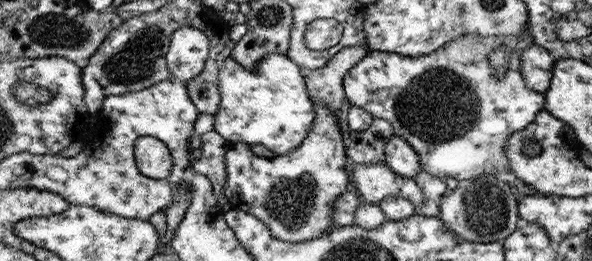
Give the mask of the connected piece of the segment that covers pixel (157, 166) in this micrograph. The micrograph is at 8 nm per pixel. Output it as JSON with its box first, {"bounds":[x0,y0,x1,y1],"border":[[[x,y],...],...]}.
{"bounds":[136,137,175,179],"border":[[[154,137],[141,138],[136,151],[140,170],[156,179],[167,179],[174,173],[175,160],[170,146],[162,139]]]}

